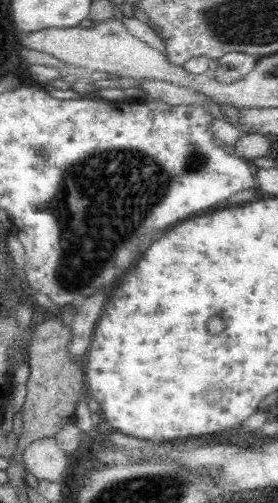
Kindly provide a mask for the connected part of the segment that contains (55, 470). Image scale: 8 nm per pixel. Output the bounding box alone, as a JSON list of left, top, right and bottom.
[24,437,67,483]

